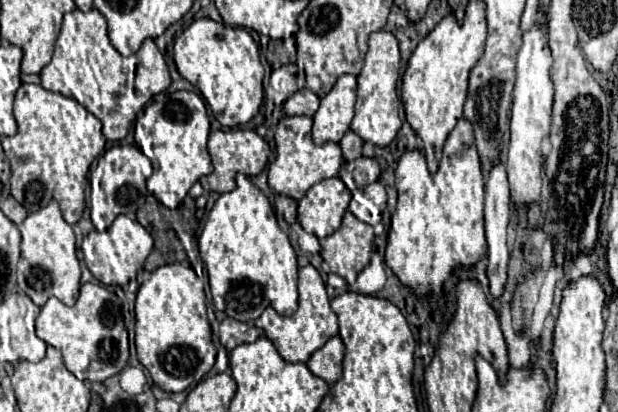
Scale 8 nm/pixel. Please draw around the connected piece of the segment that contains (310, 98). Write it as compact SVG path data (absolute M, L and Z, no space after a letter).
M302 89L296 91L286 103L284 103L284 111L286 115L308 115L312 117L318 111L320 99L316 93L312 93L310 89Z

